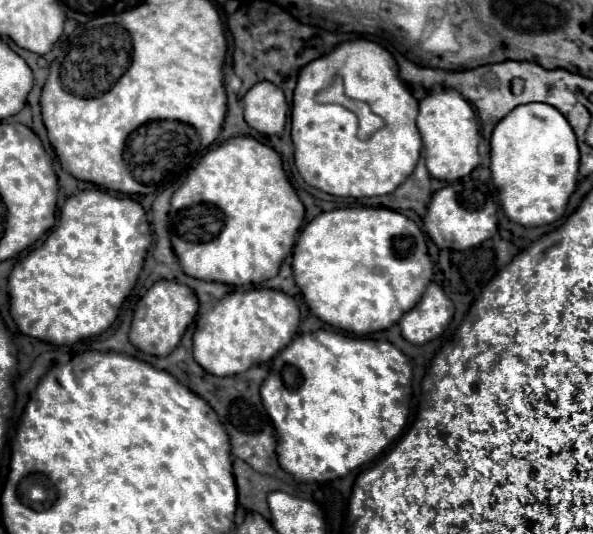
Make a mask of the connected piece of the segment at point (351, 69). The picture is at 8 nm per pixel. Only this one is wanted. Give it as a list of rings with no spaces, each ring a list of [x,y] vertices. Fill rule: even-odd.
[[[371,40],[343,42],[327,56],[313,60],[299,74],[291,110],[291,140],[295,144],[295,164],[301,178],[309,186],[335,196],[363,198],[391,194],[399,184],[409,178],[421,156],[423,142],[415,126],[417,108],[419,102],[411,96],[411,92],[397,76],[397,64],[393,56]],[[335,76],[343,78],[345,92],[351,92],[355,100],[367,102],[371,110],[385,120],[385,126],[377,130],[371,138],[353,138],[353,144],[347,144],[347,140],[341,140],[341,136],[331,136],[331,132],[323,132],[321,112],[317,112],[319,104],[315,102],[315,94],[329,88],[327,82],[333,82]]]

